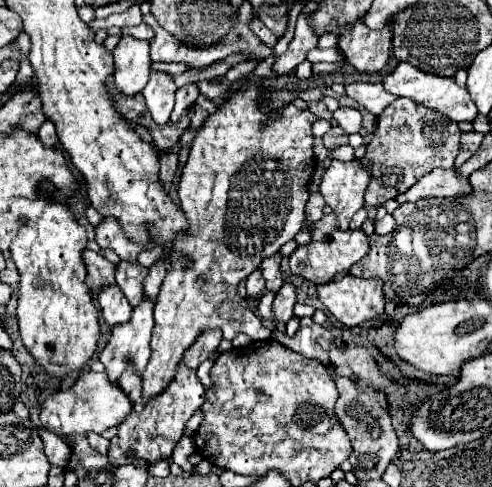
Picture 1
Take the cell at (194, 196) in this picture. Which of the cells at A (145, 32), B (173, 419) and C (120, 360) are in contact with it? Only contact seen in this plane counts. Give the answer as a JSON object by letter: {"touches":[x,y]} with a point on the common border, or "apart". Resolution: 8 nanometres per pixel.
{"A":"apart","B":{"touches":[161,392]},"C":{"touches":[149,340]}}

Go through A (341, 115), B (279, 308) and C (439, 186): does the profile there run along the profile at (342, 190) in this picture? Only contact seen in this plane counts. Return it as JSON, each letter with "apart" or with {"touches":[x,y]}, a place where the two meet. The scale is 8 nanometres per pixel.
{"A":"apart","B":"apart","C":"apart"}

